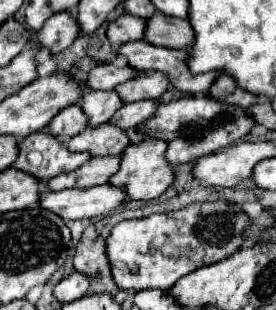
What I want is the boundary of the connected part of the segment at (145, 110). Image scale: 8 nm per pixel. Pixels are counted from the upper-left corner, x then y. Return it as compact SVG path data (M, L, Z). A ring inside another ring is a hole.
M142 100L142 102L132 102L132 104L124 104L114 116L112 116L112 124L116 124L122 130L130 130L130 128L138 128L138 124L150 120L150 116L154 116L158 110L158 104L154 100Z

